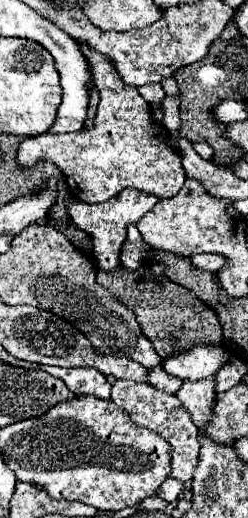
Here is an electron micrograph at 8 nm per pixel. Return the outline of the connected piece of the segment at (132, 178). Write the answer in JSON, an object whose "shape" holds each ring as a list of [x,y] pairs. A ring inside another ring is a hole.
{"shape":[[[86,45],[80,47],[92,63],[94,85],[100,91],[94,125],[78,133],[44,133],[38,137],[26,137],[20,143],[16,163],[22,169],[32,169],[38,161],[54,163],[62,171],[70,193],[76,199],[88,203],[108,201],[126,187],[154,193],[160,199],[174,197],[182,189],[186,173],[180,163],[180,155],[166,145],[170,131],[164,125],[154,123],[150,105],[142,99],[138,87],[124,85],[104,55],[92,51]]]}

